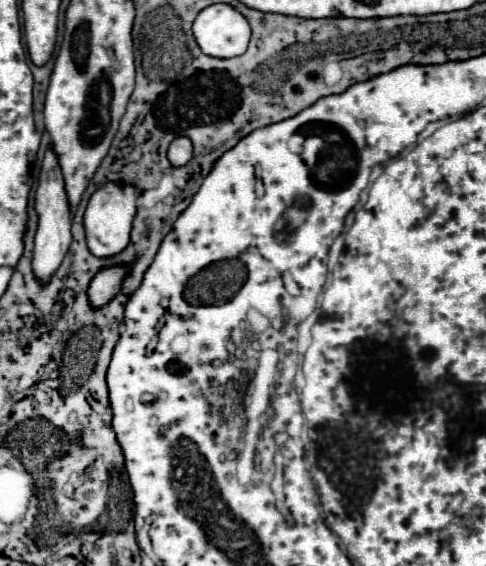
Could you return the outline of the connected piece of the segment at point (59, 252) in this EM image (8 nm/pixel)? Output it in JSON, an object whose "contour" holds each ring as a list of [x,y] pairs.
{"contour":[[[52,149],[46,151],[42,171],[40,171],[40,181],[38,189],[34,195],[34,211],[38,215],[38,231],[34,237],[34,255],[32,255],[32,271],[34,277],[40,283],[48,283],[56,269],[60,267],[64,255],[68,253],[68,247],[72,243],[72,233],[70,233],[70,209],[68,209],[68,199],[64,193],[64,179],[60,177],[60,165],[56,165],[56,157],[52,157]]]}

